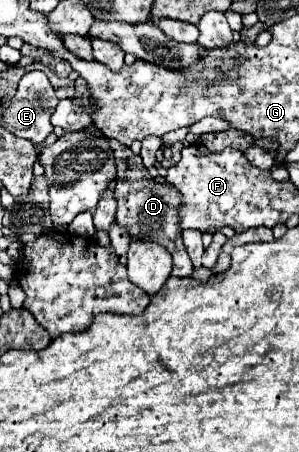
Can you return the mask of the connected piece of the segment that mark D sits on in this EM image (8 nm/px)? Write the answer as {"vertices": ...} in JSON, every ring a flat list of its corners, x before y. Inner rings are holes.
{"vertices":[[109,141,117,159,117,179,115,179,115,197,117,197,117,217,115,221,129,229,133,239,153,239,169,249,173,255,173,277,189,277,193,273,191,259,181,241,179,225,179,191,169,183,155,183,139,155,133,155,129,147,119,141]]}

